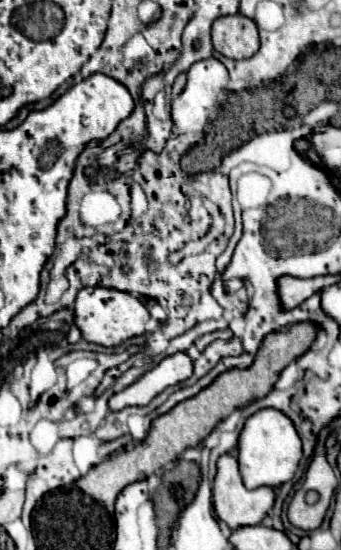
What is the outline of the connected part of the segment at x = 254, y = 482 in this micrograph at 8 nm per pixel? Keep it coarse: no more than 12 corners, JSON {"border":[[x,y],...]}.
{"border":[[274,408],[246,420],[236,458],[250,490],[292,480],[302,442]]}

